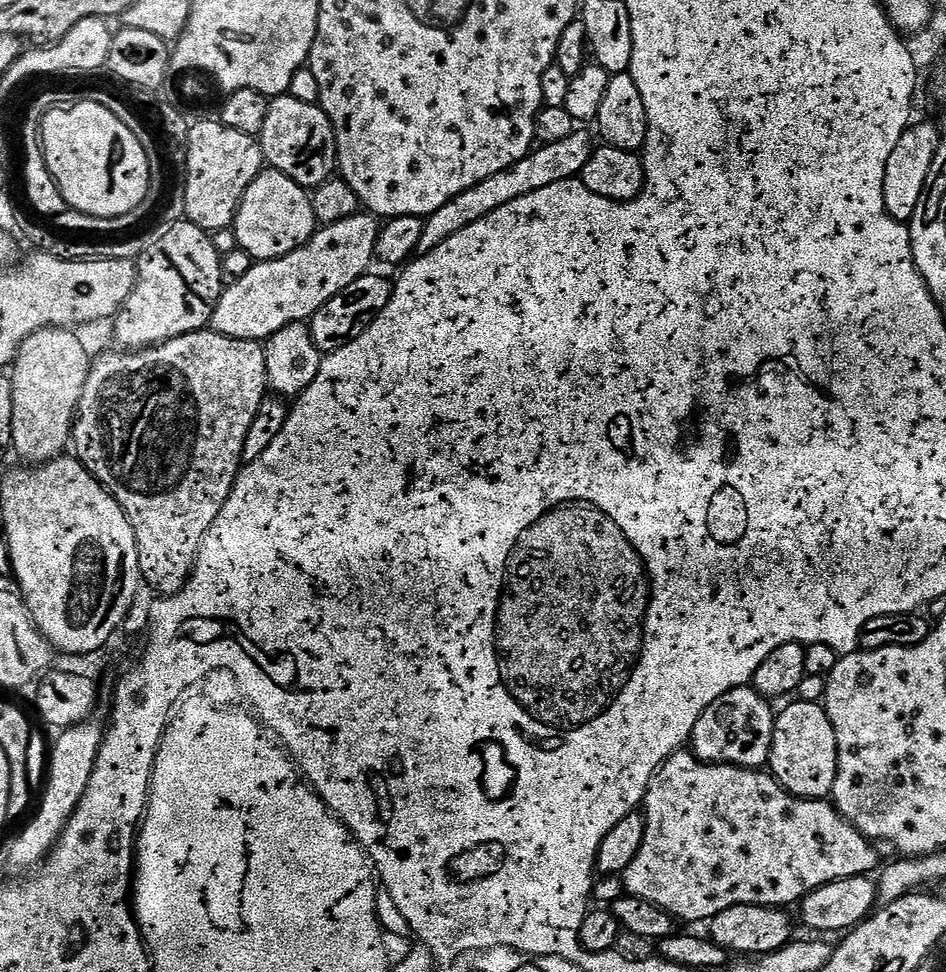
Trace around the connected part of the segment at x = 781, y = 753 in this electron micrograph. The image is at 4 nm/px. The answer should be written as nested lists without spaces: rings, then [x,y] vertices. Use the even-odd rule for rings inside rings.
[[[802,699],[795,703],[777,715],[770,772],[792,795],[805,800],[822,800],[831,797],[840,766],[836,730],[823,703]]]

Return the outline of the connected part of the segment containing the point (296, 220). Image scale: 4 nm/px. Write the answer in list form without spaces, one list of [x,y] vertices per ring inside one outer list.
[[[265,167],[250,182],[236,212],[234,230],[240,233],[241,249],[251,254],[253,261],[276,260],[290,254],[316,235],[318,221],[309,189],[299,180],[281,172],[279,168]]]

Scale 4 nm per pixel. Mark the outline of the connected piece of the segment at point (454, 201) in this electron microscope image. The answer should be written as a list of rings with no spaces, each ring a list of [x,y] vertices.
[[[577,128],[570,136],[558,140],[558,142],[541,145],[524,156],[517,163],[512,164],[506,170],[498,174],[490,175],[483,179],[477,186],[455,195],[441,210],[425,219],[422,238],[419,239],[417,253],[424,255],[436,248],[448,237],[452,237],[458,230],[480,221],[486,214],[493,213],[508,202],[516,201],[534,190],[545,189],[555,182],[566,181],[579,177],[596,149],[593,136],[583,128]]]

